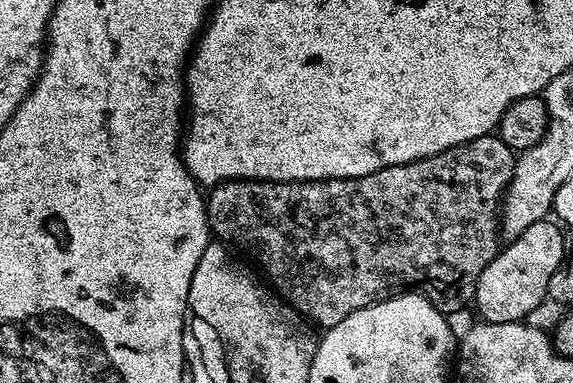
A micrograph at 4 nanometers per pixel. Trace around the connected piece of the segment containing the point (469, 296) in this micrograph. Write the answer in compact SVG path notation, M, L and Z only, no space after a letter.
M496 133L484 134L455 148L447 148L435 156L427 156L423 160L415 160L398 166L388 166L379 172L371 172L367 176L358 178L328 178L318 182L254 182L252 180L221 182L208 191L205 215L209 221L212 237L230 247L238 246L239 249L246 250L265 269L272 289L298 314L308 319L314 327L334 326L339 324L339 320L347 320L351 312L359 312L359 308L367 308L371 304L406 292L422 294L436 310L440 310L446 316L453 316L456 310L461 310L468 302L470 305L474 301L479 276L483 276L483 268L491 264L491 260L498 252L499 203L502 201L505 189L509 187L514 161L515 152L507 144L503 144L503 140L497 137Z

